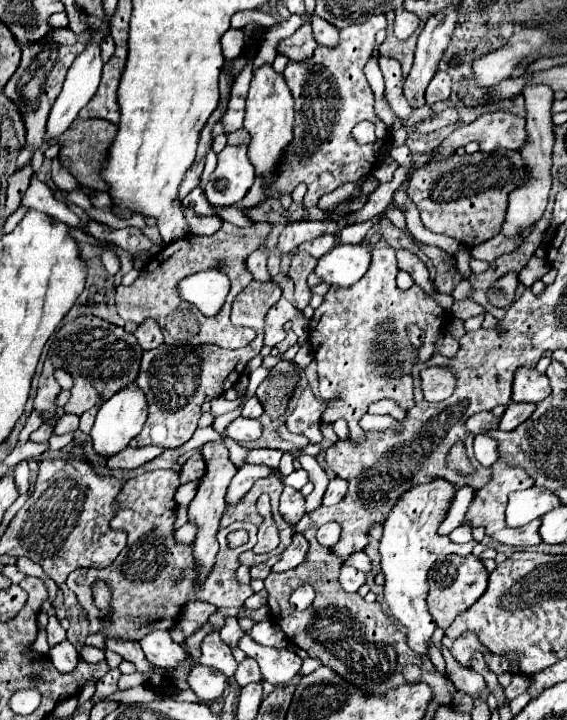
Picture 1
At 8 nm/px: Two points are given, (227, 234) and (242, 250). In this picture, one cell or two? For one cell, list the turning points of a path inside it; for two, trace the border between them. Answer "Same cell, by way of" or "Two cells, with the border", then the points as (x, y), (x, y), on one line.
Same cell, by way of (232, 245)

